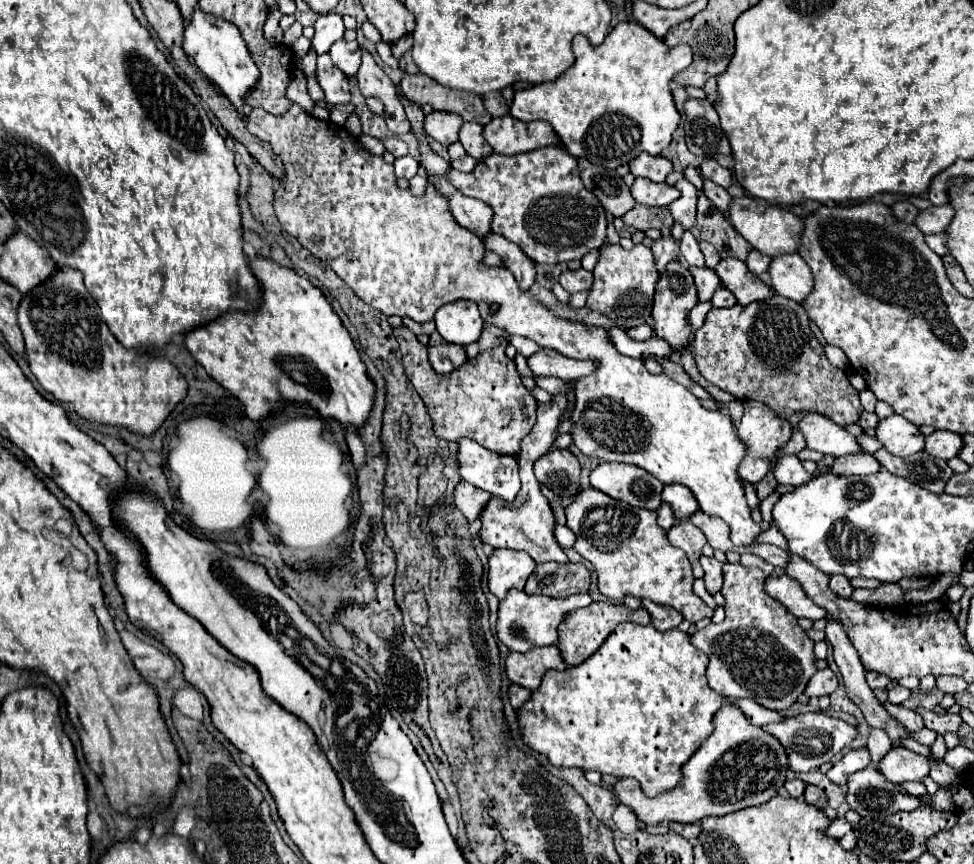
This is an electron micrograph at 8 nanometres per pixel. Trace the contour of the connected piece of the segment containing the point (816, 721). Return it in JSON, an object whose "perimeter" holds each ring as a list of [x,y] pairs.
{"perimeter":[[[823,712],[799,714],[799,716],[793,716],[793,718],[785,718],[781,722],[765,724],[761,728],[763,728],[763,732],[775,736],[783,744],[787,758],[789,758],[789,768],[793,772],[809,772],[809,770],[819,768],[821,764],[829,762],[837,752],[841,752],[845,746],[849,746],[851,740],[855,738],[855,734],[857,734],[855,726],[851,726],[843,720],[831,718]]]}

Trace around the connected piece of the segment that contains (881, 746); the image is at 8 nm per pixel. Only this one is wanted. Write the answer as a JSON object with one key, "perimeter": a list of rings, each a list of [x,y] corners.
{"perimeter":[[[871,728],[867,748],[871,752],[871,760],[873,760],[873,766],[875,766],[883,758],[883,754],[887,754],[891,750],[891,738],[887,736],[887,732],[883,732],[879,728]]]}

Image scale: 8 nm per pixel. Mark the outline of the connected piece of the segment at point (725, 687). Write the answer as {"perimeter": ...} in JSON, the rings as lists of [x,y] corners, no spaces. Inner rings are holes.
{"perimeter":[[[723,564],[725,620],[691,636],[691,644],[709,656],[707,682],[725,698],[753,698],[769,710],[787,710],[817,672],[813,642],[783,604],[763,592],[765,572],[741,564]]]}

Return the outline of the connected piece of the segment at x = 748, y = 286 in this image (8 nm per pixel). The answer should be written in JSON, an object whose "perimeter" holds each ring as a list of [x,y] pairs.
{"perimeter":[[[723,258],[713,270],[721,280],[721,284],[733,292],[733,296],[741,306],[773,296],[771,288],[763,284],[755,274],[747,272],[747,266],[741,260]]]}

